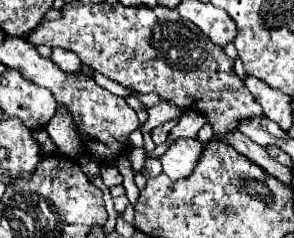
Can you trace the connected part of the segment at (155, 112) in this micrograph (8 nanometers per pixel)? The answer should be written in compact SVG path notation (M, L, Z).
M161 101L159 105L151 107L147 113L149 113L149 119L145 121L145 125L141 125L141 133L143 133L145 149L147 149L147 155L149 155L149 153L155 149L153 139L151 139L151 131L153 131L153 127L157 127L157 125L161 125L161 123L169 121L169 119L179 119L179 117L183 115L183 111L175 109L171 103Z

